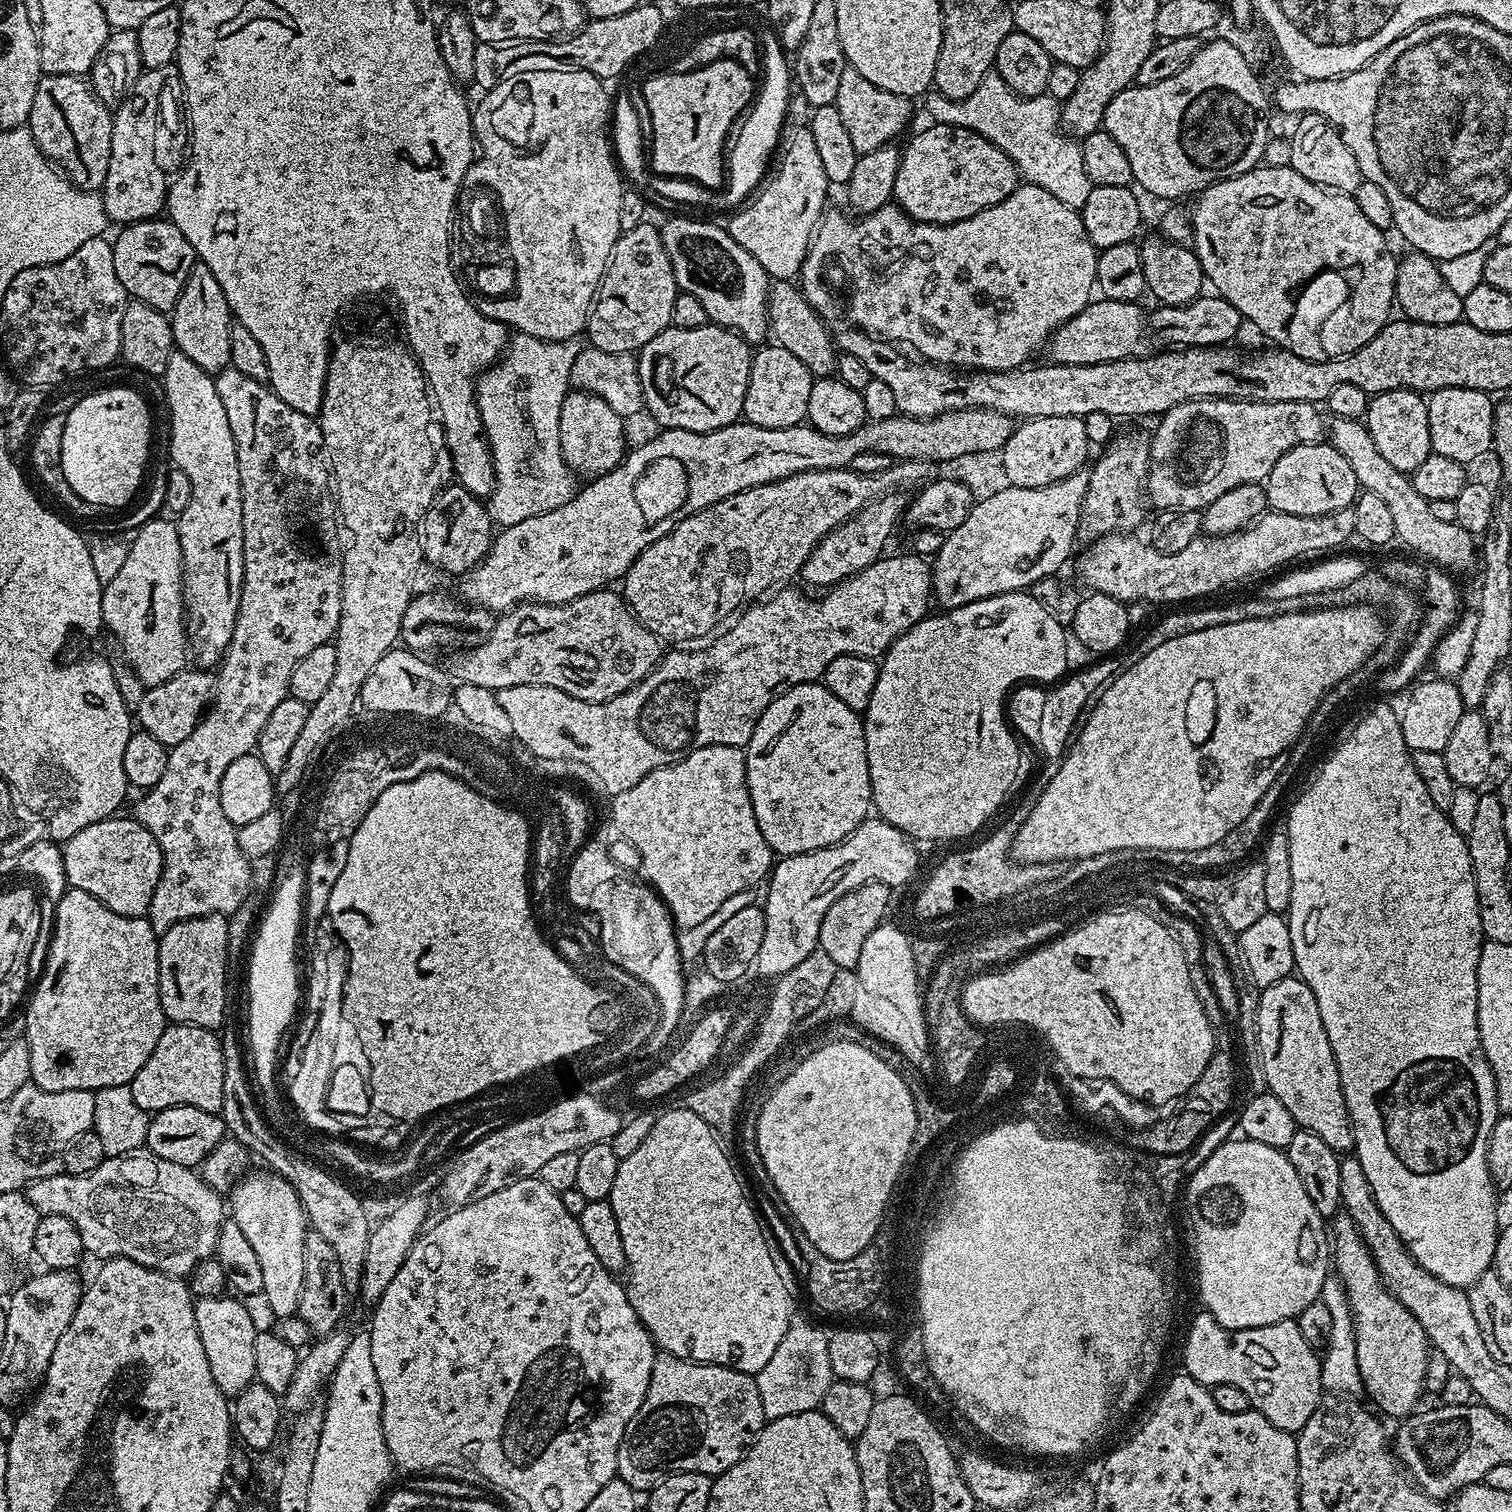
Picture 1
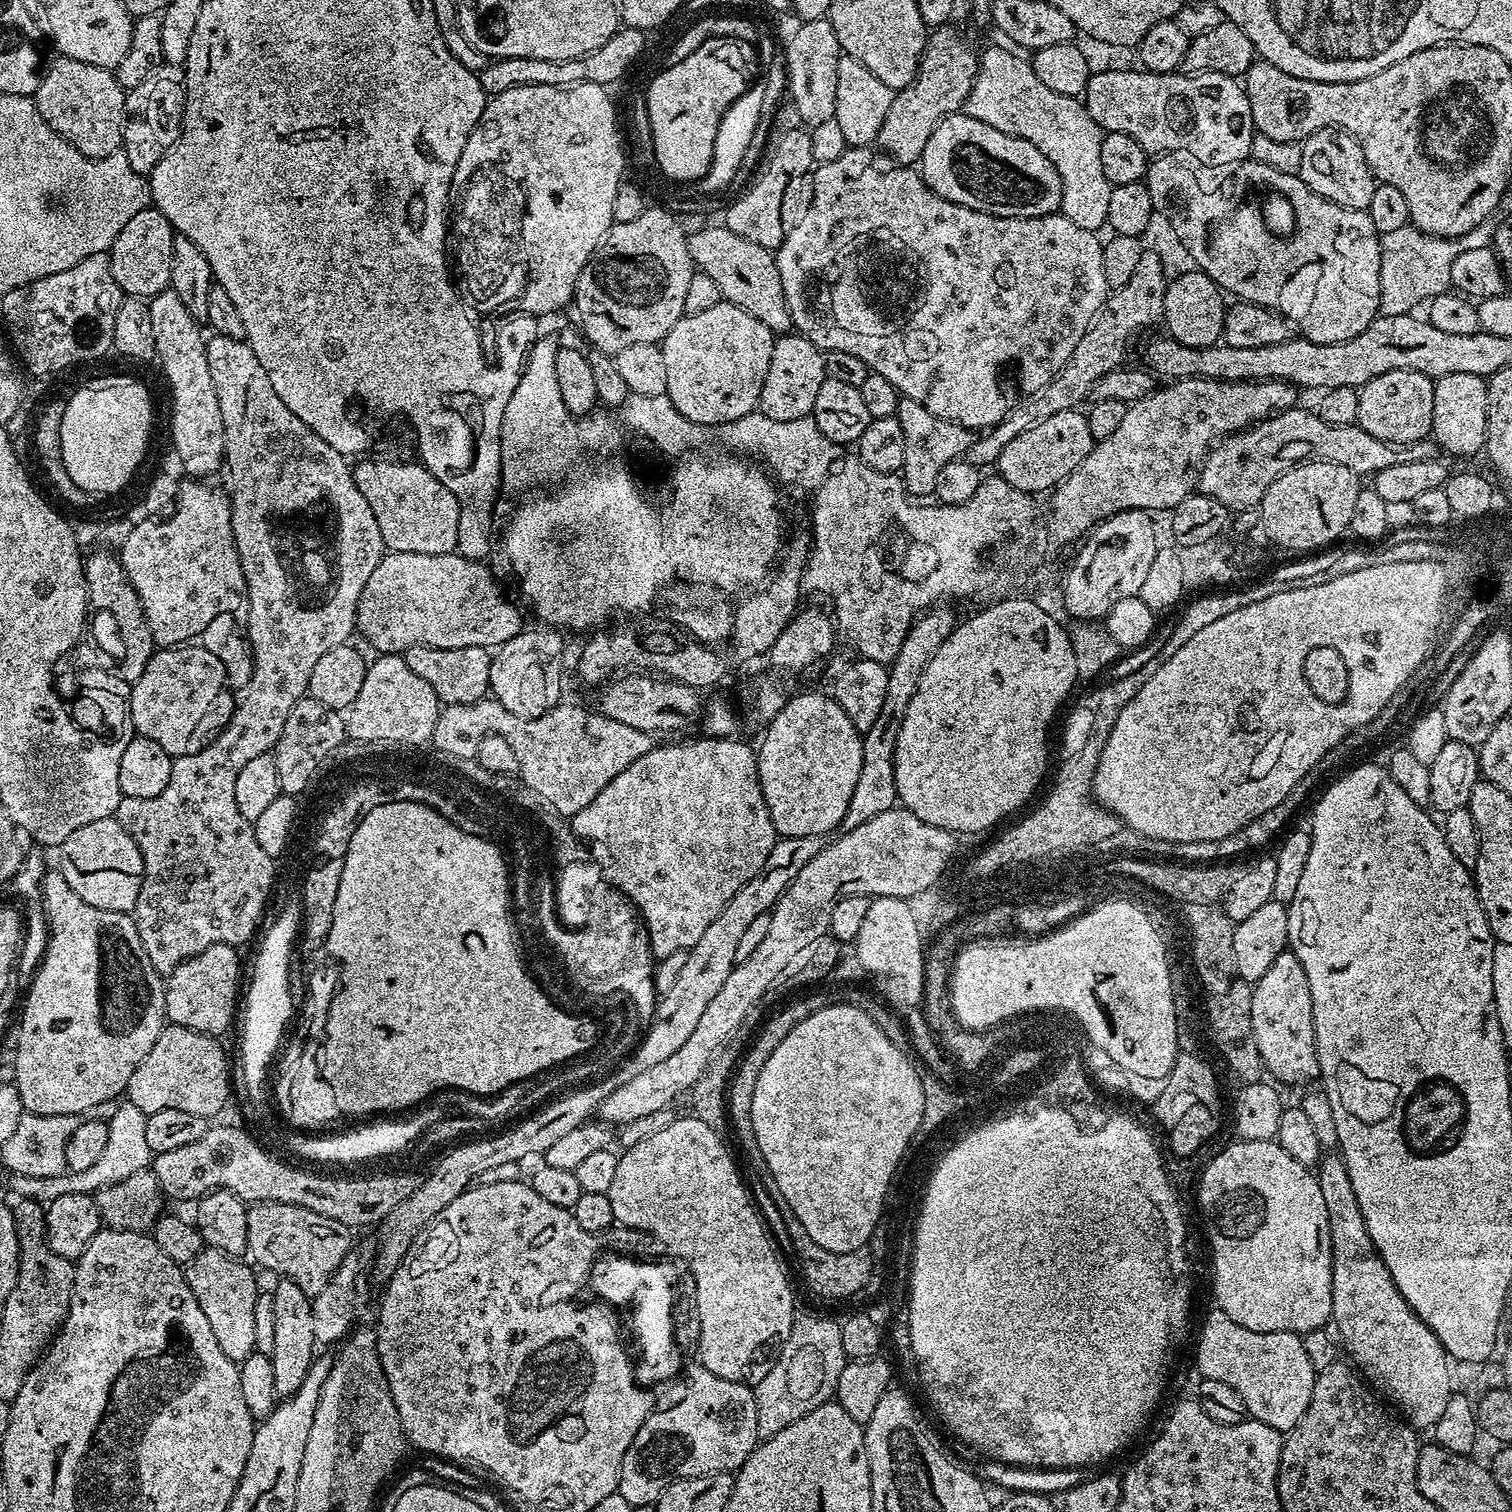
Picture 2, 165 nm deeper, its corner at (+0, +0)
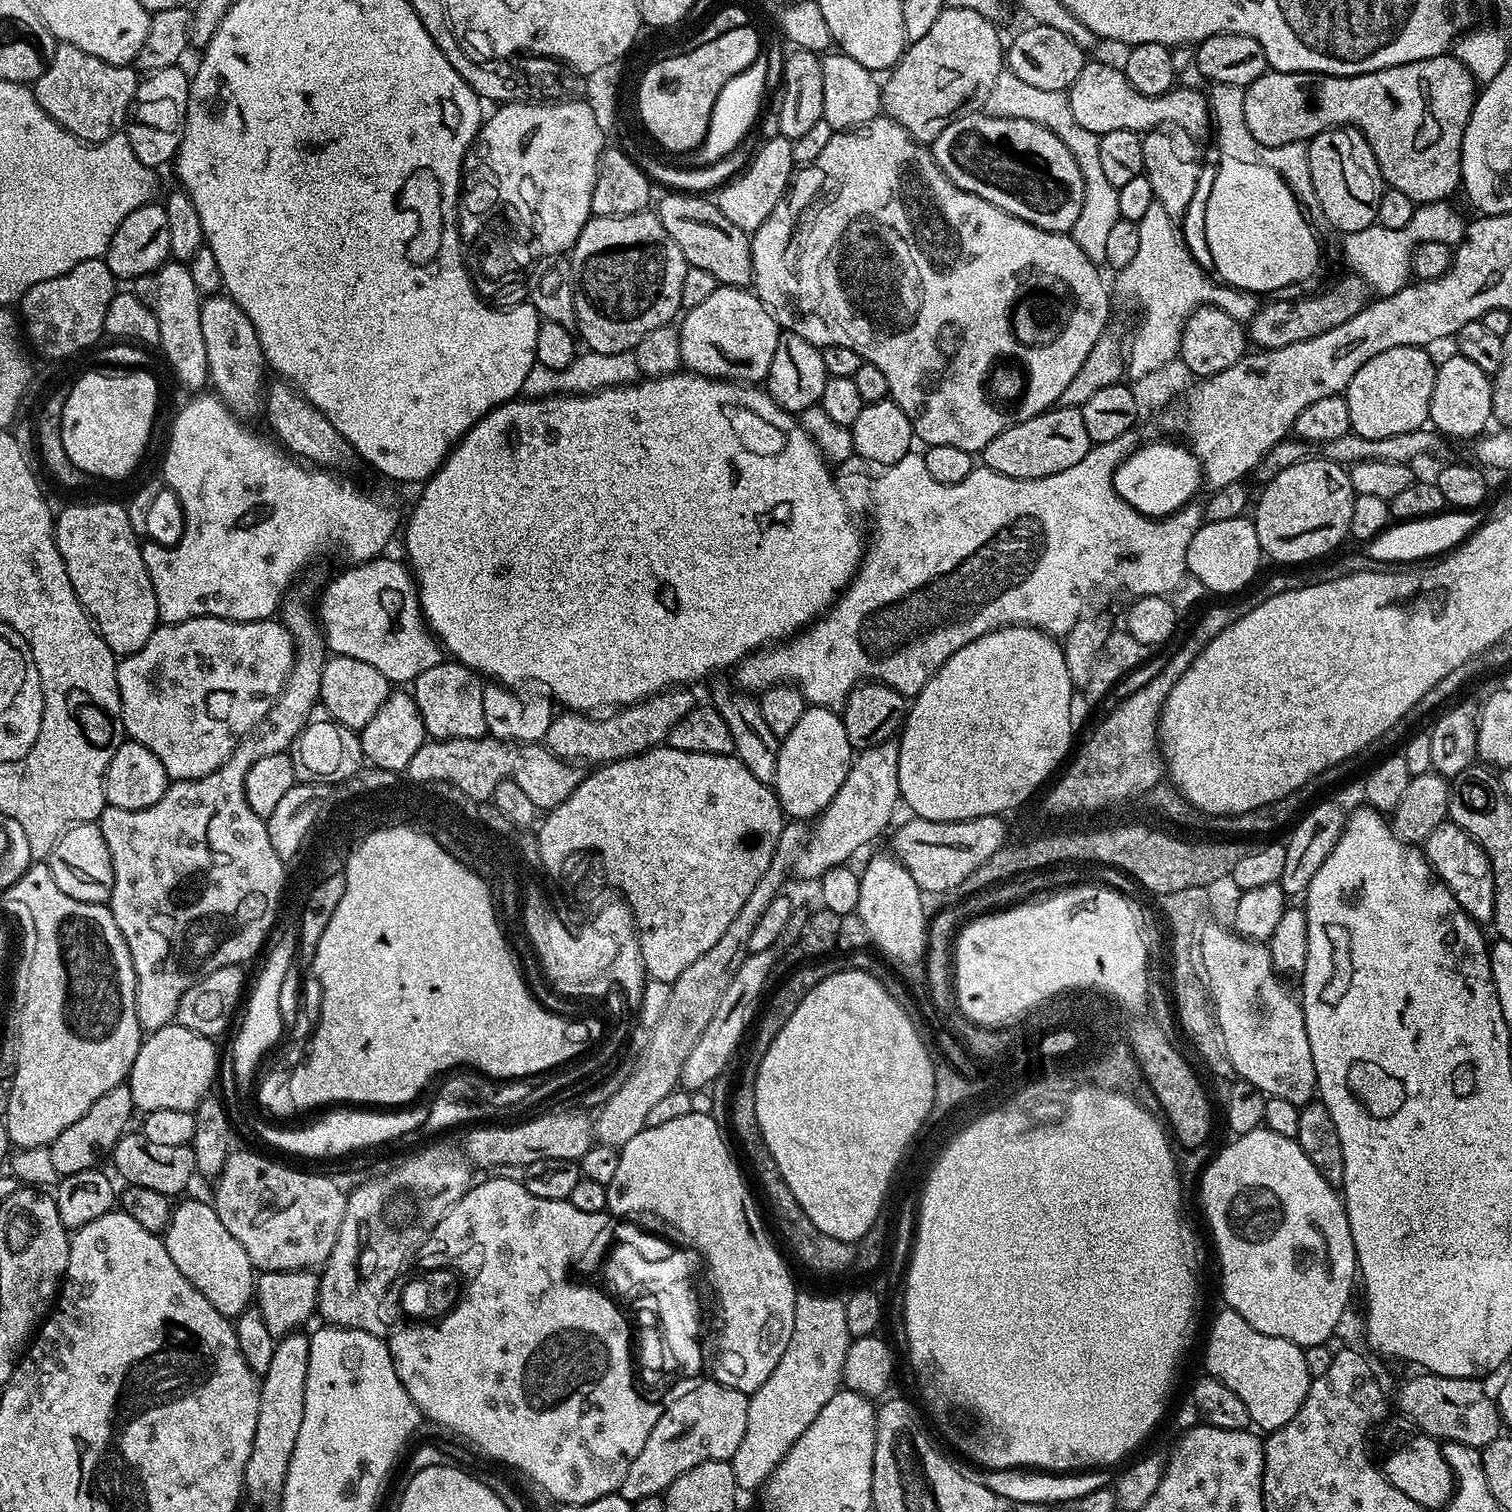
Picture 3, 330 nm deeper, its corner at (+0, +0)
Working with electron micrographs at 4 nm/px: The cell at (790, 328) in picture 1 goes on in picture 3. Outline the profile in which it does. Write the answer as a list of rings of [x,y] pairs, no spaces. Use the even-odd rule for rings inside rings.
[[[664,194],[658,215],[666,234],[678,242],[685,260],[691,267],[714,274],[717,285],[748,288],[752,282],[752,241],[718,206],[700,194]]]

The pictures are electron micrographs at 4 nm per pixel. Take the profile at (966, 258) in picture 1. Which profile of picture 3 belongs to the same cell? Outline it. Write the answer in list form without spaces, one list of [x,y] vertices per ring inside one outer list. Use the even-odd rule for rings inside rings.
[[[879,115],[868,124],[860,128],[850,128],[847,132],[833,131],[830,143],[824,147],[818,159],[824,162],[832,154],[830,168],[834,170],[820,174],[812,172],[807,166],[801,167],[795,173],[786,193],[786,218],[794,218],[794,212],[804,212],[802,204],[808,202],[812,196],[818,198],[814,192],[824,192],[822,184],[824,178],[832,176],[834,184],[840,184],[842,204],[840,204],[840,220],[824,220],[826,226],[810,226],[808,238],[802,240],[794,220],[785,219],[779,211],[770,214],[756,232],[751,233],[752,241],[752,282],[760,301],[765,304],[775,318],[776,323],[786,332],[793,332],[806,342],[819,346],[821,349],[830,346],[850,346],[850,350],[858,350],[865,364],[878,366],[882,374],[886,374],[886,386],[889,397],[910,418],[910,426],[917,441],[924,440],[925,445],[958,446],[958,450],[966,450],[973,454],[983,453],[983,450],[993,438],[998,438],[1002,430],[1014,426],[1018,422],[1026,422],[1038,414],[1047,412],[1059,401],[1062,390],[1074,382],[1074,374],[1086,362],[1086,354],[1094,350],[1094,342],[1105,335],[1108,324],[1108,292],[1104,289],[1104,280],[1100,277],[1101,269],[1078,247],[1071,235],[1060,230],[1039,228],[1022,218],[1012,216],[1006,210],[986,202],[986,198],[978,198],[978,194],[970,194],[958,186],[938,166],[931,147],[922,145],[902,126],[895,124],[886,115]],[[808,242],[806,248],[792,248],[794,244]]]

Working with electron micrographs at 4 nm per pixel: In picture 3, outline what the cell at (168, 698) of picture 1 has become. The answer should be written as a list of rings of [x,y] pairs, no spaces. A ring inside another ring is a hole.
[[[203,616],[202,618],[190,618],[186,622],[177,624],[160,624],[154,634],[134,654],[123,657],[116,665],[116,677],[118,678],[118,690],[122,702],[122,722],[127,739],[138,742],[150,750],[162,762],[169,781],[173,780],[197,780],[222,766],[226,758],[236,749],[238,741],[253,728],[270,710],[270,706],[280,697],[280,691],[284,689],[284,681],[287,680],[292,669],[292,637],[289,636],[287,628],[279,619],[270,620],[223,620],[217,616]]]

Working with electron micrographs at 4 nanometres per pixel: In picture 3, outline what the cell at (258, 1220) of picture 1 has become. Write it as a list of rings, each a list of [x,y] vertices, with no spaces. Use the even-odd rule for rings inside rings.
[[[297,1330],[289,1336],[279,1337],[276,1341],[274,1358],[270,1361],[270,1370],[259,1381],[260,1401],[258,1402],[258,1426],[254,1430],[254,1446],[250,1450],[250,1458],[244,1471],[244,1492],[260,1508],[275,1509],[284,1495],[284,1483],[290,1466],[290,1458],[294,1454],[294,1446],[298,1442],[298,1430],[302,1427],[302,1414],[306,1410],[306,1366],[310,1360],[310,1339]]]

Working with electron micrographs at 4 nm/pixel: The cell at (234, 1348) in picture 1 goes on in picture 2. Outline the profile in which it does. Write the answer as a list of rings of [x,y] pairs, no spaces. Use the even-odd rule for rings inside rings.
[[[205,1246],[198,1258],[194,1258],[184,1268],[186,1282],[194,1298],[198,1298],[202,1314],[206,1314],[206,1319],[210,1321],[210,1331],[218,1341],[219,1348],[224,1351],[226,1358],[237,1362],[245,1360],[250,1353],[256,1351],[254,1306],[258,1289],[255,1274],[244,1262],[222,1250]]]

